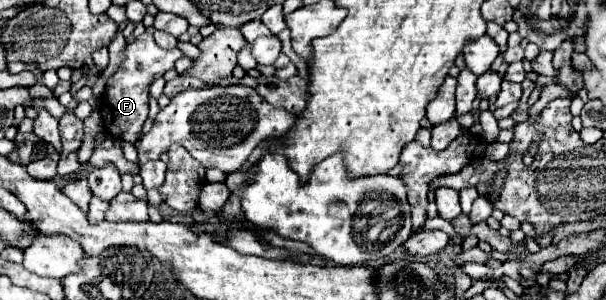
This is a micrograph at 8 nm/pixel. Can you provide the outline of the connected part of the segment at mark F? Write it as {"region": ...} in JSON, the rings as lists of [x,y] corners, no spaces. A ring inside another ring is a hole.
{"region":[[[143,33],[141,37],[137,37],[133,43],[129,43],[125,47],[125,59],[119,65],[119,69],[105,81],[105,103],[101,103],[99,113],[103,117],[103,125],[107,129],[107,133],[115,139],[121,141],[129,141],[135,143],[141,135],[143,123],[147,119],[147,97],[149,97],[149,85],[153,79],[163,77],[165,71],[173,69],[175,61],[183,57],[183,53],[179,49],[161,49],[153,35]]]}

